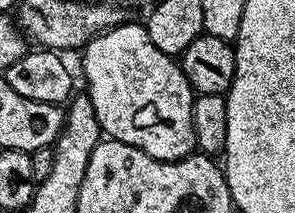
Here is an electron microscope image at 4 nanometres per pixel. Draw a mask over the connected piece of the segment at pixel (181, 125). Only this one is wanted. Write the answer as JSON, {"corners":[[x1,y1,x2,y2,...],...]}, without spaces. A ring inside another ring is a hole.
{"corners":[[129,20,122,23,121,26,116,26,113,30,107,30,105,34,100,34,96,38,91,38,91,40,88,41,88,45,85,46,82,51,82,57,84,57,84,82,88,85,86,97,94,104,94,112,100,121,101,131,103,131,111,141,130,144,134,148,146,152,146,156,154,156,154,160,158,160,159,162,177,162,178,160,187,158,189,154,197,149,194,116,192,115,194,99,192,85,186,80,186,76,180,68,179,61,177,61,173,55,162,52,162,48,156,47,154,40,150,40,147,25,140,23,139,26,135,20]]}

